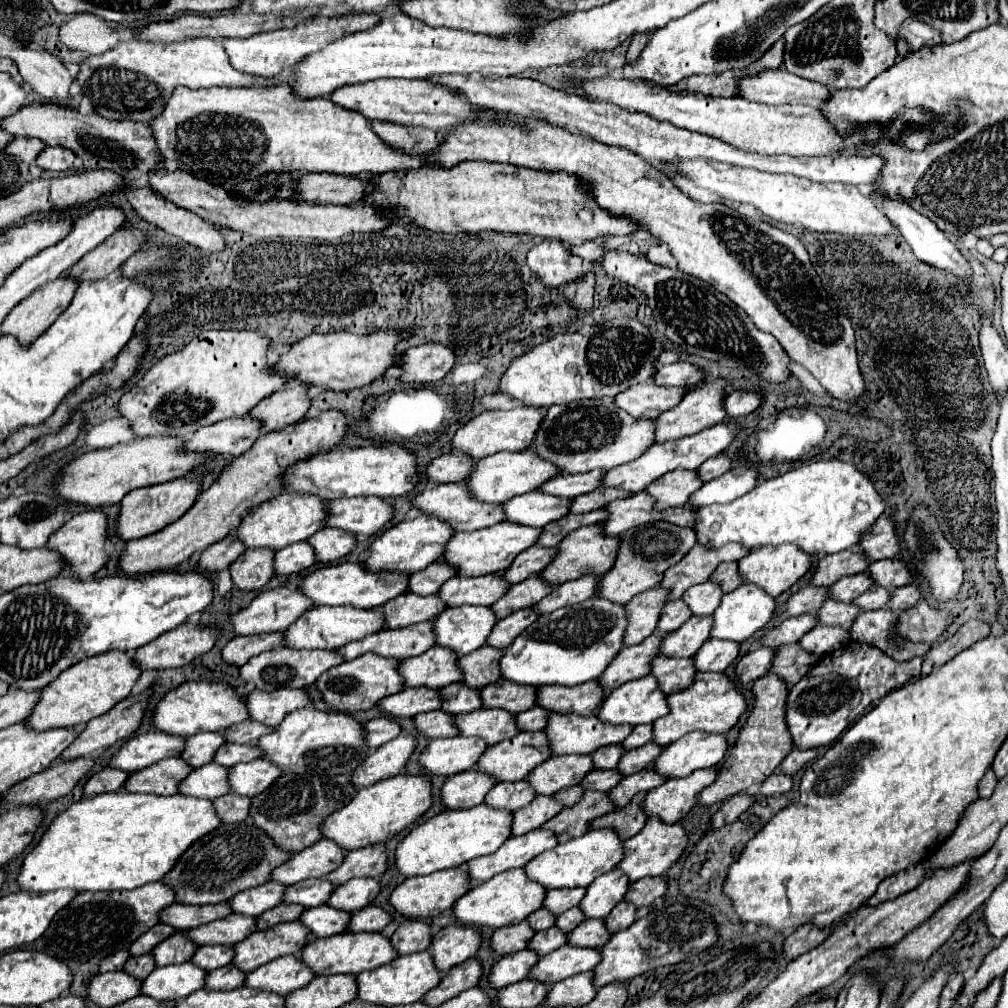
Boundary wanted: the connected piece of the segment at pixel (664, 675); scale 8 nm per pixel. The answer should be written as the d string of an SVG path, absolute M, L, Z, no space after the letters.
M657 656L653 660L653 674L657 676L661 690L665 694L673 694L691 686L691 682L695 680L697 668L691 658Z

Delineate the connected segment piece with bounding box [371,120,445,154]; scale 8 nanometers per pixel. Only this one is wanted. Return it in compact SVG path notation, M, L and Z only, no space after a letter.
M373 120L371 128L377 136L383 136L383 142L401 148L409 154L427 154L441 144L445 132L433 132L427 128L407 128L401 124L391 124L383 120Z

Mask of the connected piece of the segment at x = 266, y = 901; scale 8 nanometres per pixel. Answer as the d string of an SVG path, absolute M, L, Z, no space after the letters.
M267 882L255 888L249 888L245 892L239 892L233 900L229 900L233 912L247 914L247 916L261 916L267 912L267 908L275 908L279 902L283 902L283 892L287 890L285 884Z

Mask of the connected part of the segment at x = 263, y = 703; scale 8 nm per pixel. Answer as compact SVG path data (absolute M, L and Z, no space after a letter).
M253 690L247 696L247 708L253 720L269 724L269 726L279 726L279 722L283 722L283 718L297 710L297 708L305 708L311 704L311 698L307 694L307 690L275 690L275 692L263 692L263 690Z

